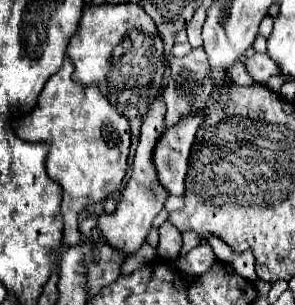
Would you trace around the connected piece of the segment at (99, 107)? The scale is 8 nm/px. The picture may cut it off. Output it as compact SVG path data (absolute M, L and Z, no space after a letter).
M65 60L63 68L53 74L41 96L37 106L33 108L33 112L29 112L29 116L23 116L17 120L17 134L29 142L47 142L51 144L49 154L47 154L47 174L51 180L59 182L63 188L63 204L61 204L61 212L63 212L63 248L59 252L59 260L63 256L63 252L71 246L77 246L81 240L81 234L77 230L77 216L81 213L86 205L94 204L105 200L119 186L121 180L127 172L127 156L129 156L129 144L131 144L131 132L129 132L129 122L125 120L125 116L121 116L115 108L111 108L105 100L105 96L101 96L101 92L95 86L81 86L75 84L71 80L71 62Z

